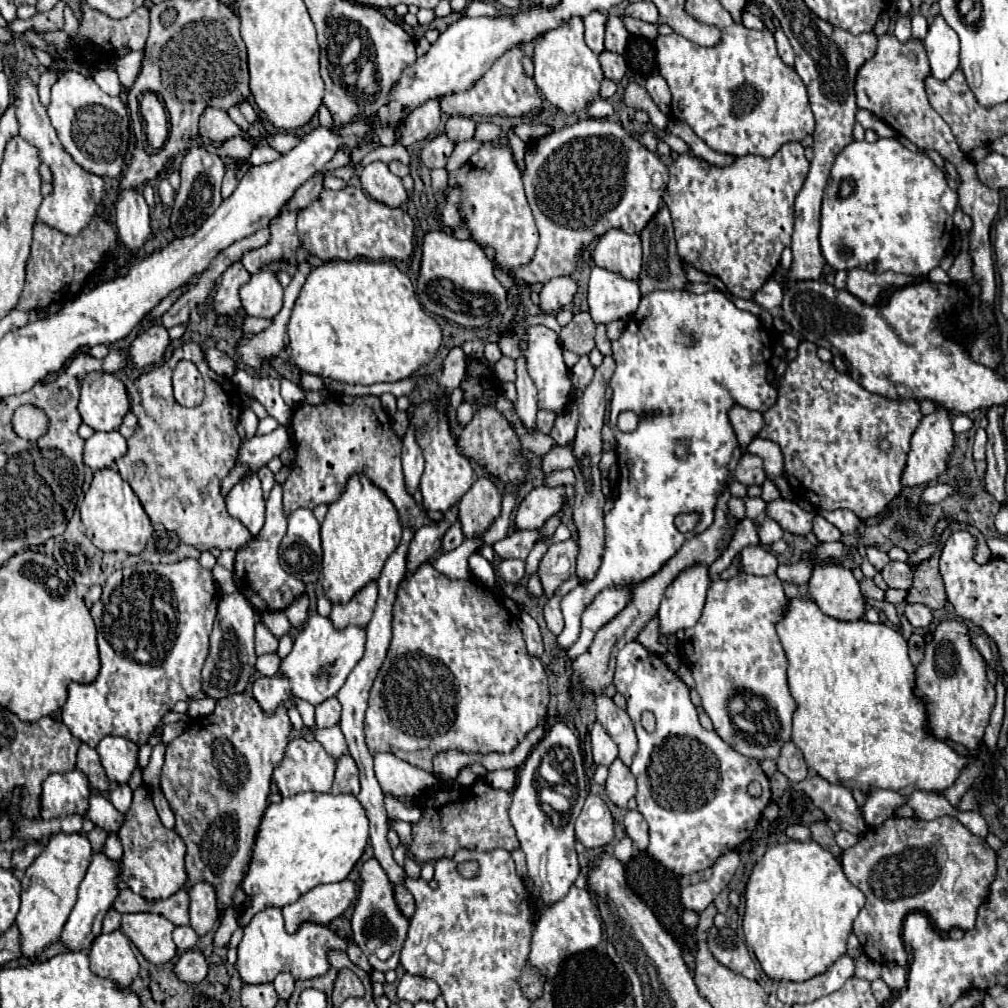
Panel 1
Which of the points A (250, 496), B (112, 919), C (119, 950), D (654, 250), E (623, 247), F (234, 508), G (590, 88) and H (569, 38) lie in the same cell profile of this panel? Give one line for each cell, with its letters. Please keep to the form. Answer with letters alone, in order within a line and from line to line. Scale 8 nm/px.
A F
B
C
D
E
G H

